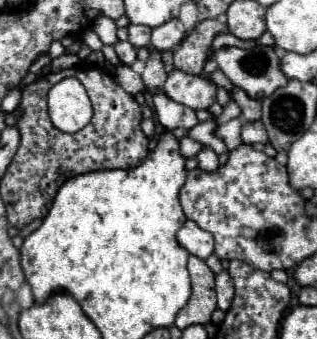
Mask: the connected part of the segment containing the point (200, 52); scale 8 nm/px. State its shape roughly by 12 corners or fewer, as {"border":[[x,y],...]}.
{"border":[[217,19],[201,21],[177,47],[173,63],[203,73],[215,35],[227,33]]}

